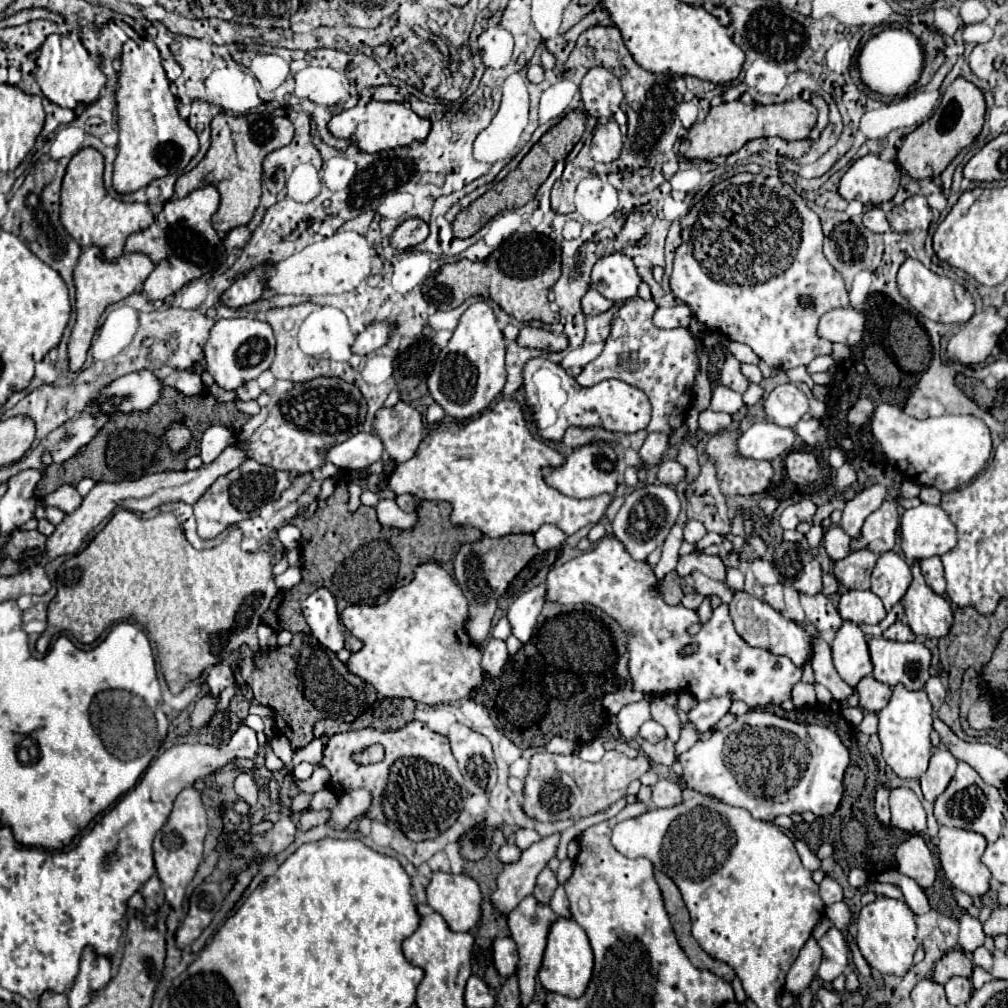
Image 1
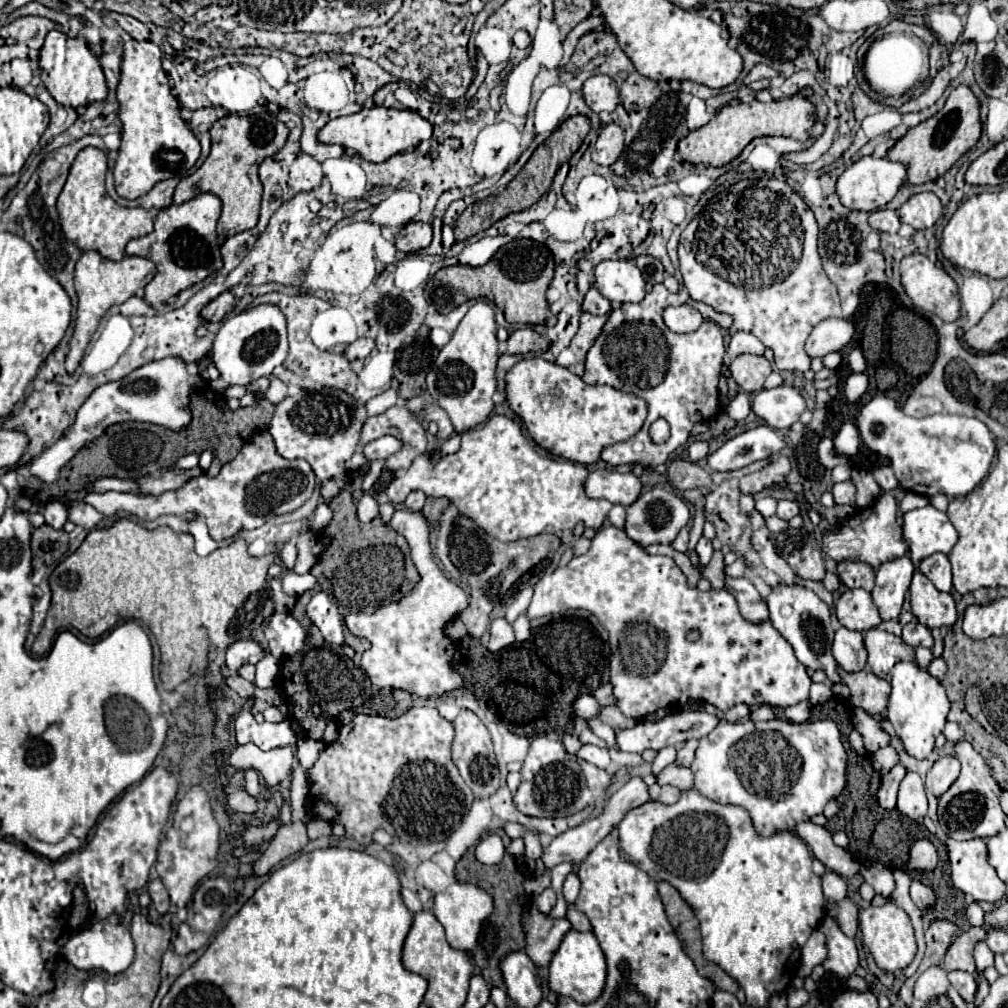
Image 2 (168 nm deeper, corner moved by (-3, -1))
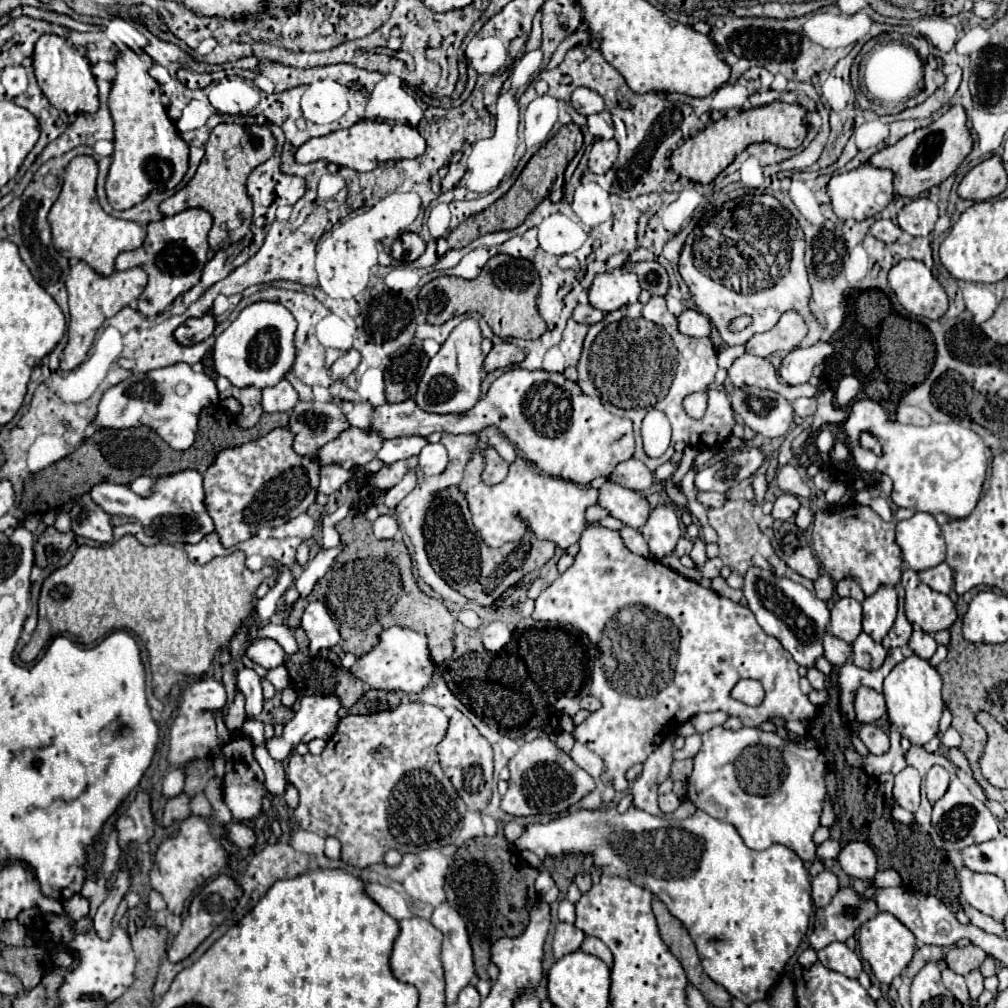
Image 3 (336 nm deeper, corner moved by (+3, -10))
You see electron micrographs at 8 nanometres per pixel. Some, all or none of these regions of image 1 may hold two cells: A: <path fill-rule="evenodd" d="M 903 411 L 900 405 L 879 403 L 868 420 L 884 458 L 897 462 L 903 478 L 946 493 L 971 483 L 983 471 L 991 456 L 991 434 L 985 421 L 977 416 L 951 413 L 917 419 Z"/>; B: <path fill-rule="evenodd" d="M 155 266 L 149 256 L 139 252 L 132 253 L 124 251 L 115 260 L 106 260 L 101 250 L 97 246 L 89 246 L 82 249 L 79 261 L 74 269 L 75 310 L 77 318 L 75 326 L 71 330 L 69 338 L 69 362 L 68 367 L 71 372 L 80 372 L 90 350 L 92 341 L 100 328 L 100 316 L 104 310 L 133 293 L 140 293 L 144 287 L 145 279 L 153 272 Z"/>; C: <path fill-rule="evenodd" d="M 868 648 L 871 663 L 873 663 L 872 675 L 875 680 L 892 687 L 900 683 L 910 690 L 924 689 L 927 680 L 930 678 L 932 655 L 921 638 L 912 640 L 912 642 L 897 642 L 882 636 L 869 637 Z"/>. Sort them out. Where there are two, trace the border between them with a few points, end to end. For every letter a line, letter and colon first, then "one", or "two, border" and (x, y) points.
A: one
B: one
C: one

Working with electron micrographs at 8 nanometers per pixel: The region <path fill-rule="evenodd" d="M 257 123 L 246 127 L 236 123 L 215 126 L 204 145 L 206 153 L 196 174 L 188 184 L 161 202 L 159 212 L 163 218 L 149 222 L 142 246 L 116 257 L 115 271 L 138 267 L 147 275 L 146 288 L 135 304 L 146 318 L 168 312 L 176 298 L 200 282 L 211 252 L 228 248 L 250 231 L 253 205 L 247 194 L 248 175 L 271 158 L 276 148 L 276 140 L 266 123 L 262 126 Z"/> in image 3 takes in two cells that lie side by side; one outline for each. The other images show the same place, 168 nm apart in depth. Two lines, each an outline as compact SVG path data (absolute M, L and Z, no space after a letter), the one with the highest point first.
M258 121L249 126L221 123L212 129L208 142L204 145L206 153L202 158L196 174L177 192L163 200L159 212L163 217L174 216L191 208L200 208L210 213L213 218L209 230L208 242L210 252L228 248L246 237L250 231L253 217L253 205L247 194L246 182L252 170L272 157L276 148L274 135L266 123L258 126Z
M184 210L174 216L149 222L142 246L136 250L122 252L116 257L115 271L138 267L147 275L146 288L135 304L140 314L146 318L154 318L168 312L176 298L200 282L202 270L211 256L208 235L212 225L213 218L206 210Z

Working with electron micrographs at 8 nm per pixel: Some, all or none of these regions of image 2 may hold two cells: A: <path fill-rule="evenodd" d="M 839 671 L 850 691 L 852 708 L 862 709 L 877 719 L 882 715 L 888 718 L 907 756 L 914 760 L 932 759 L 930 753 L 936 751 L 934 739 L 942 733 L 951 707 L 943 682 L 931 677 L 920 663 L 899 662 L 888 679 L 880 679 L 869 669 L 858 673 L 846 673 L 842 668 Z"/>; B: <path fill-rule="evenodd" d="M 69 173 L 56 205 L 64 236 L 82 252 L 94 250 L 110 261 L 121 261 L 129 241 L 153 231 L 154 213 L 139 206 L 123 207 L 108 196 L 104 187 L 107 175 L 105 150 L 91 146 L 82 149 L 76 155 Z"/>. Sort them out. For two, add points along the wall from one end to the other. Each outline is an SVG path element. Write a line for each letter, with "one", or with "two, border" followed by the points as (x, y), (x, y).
A: two, border (888, 679), (890, 691), (883, 715)
B: one

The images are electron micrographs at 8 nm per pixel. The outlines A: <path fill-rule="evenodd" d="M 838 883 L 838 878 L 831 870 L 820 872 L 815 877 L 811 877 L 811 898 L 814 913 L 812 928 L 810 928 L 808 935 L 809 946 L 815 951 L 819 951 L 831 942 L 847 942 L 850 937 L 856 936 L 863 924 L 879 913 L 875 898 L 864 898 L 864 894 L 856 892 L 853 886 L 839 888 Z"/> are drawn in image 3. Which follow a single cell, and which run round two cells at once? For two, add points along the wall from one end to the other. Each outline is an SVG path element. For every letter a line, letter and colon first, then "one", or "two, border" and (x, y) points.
A: two, border (839, 888), (827, 903), (814, 909)

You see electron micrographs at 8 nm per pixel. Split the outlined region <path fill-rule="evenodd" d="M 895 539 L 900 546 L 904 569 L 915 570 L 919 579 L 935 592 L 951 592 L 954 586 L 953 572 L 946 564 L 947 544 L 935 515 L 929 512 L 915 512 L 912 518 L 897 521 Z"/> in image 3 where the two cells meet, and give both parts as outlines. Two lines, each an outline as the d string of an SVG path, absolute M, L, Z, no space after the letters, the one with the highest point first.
M915 512L912 518L897 521L895 539L904 569L920 573L946 561L947 544L942 529L929 512Z
M946 561L929 570L923 570L918 573L918 577L929 588L935 592L942 592L942 594L948 594L954 586L953 572Z

